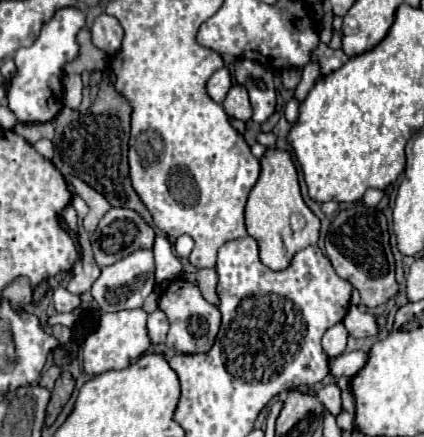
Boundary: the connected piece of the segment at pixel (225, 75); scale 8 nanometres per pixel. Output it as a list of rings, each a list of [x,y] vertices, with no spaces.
[[[221,68],[217,70],[209,80],[207,80],[207,94],[215,100],[215,102],[223,102],[225,94],[229,92],[231,88],[231,76],[229,76],[229,70],[227,68]]]

